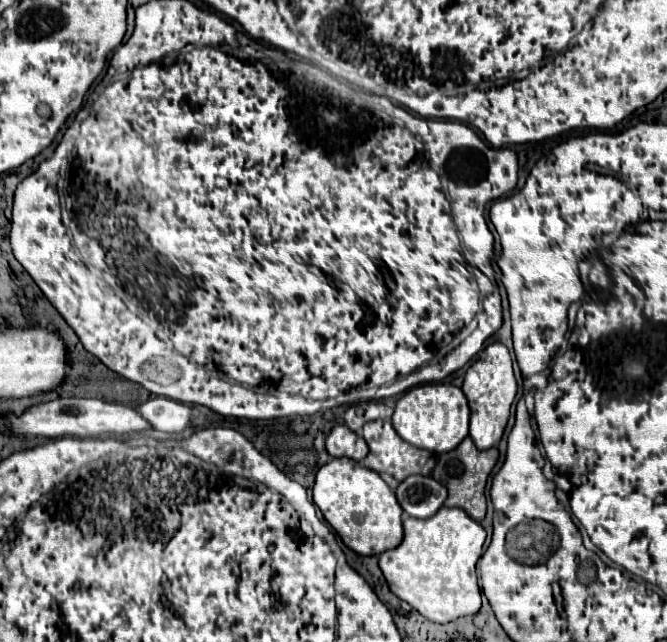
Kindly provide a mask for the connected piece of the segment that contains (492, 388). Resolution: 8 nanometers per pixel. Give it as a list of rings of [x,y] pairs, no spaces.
[[[499,342],[489,344],[479,354],[479,360],[469,366],[469,370],[465,374],[465,382],[463,382],[463,392],[465,392],[465,396],[469,400],[469,408],[471,408],[469,436],[473,438],[475,446],[479,450],[487,450],[487,448],[497,446],[497,442],[501,440],[501,436],[505,432],[511,404],[517,394],[517,382],[513,376],[511,354],[503,344],[499,344]]]

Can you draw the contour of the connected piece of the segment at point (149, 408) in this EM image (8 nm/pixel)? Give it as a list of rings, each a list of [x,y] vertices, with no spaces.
[[[163,396],[147,400],[137,410],[155,426],[155,430],[161,432],[183,432],[193,420],[193,406]]]

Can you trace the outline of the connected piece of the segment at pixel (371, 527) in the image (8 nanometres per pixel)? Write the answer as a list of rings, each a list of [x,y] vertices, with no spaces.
[[[349,458],[331,460],[319,468],[313,486],[313,502],[319,506],[343,544],[361,556],[375,556],[389,548],[397,548],[403,540],[403,510],[395,498],[395,492],[377,472],[367,470]]]

